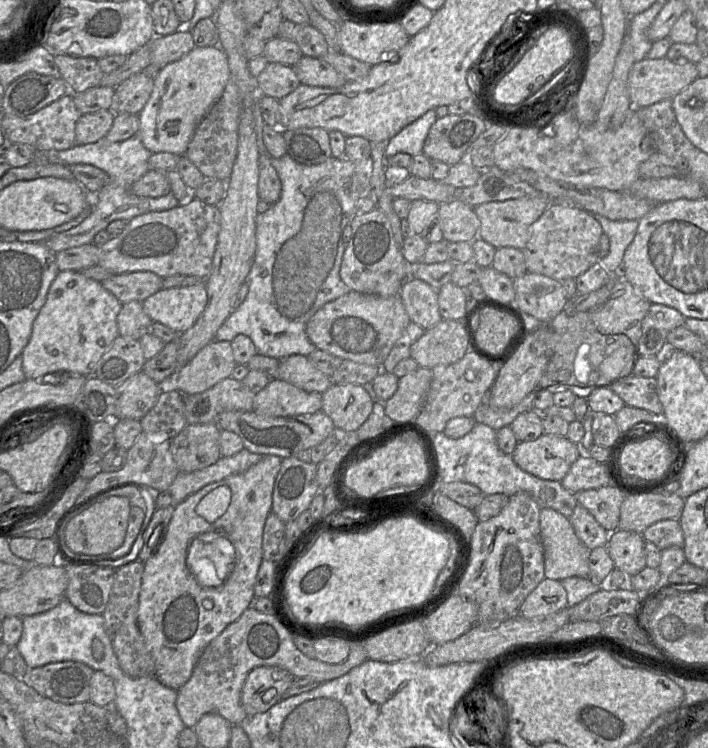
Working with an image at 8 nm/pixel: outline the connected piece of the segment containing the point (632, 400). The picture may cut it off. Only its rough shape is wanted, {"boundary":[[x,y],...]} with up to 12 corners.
{"boundary":[[656,377],[613,379],[625,405],[663,415]]}

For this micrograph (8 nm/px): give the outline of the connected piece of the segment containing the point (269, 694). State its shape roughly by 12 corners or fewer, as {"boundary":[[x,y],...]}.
{"boundary":[[272,666],[250,671],[241,692],[247,715],[281,701],[294,679]]}

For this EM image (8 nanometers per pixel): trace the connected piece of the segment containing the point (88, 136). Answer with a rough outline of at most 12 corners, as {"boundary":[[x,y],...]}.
{"boundary":[[99,110],[81,114],[76,144],[105,137],[115,113]]}

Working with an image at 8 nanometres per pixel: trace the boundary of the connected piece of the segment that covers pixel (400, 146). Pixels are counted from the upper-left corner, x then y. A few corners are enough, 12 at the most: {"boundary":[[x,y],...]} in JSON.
{"boundary":[[430,109],[387,142],[386,157],[421,154],[437,119]]}

